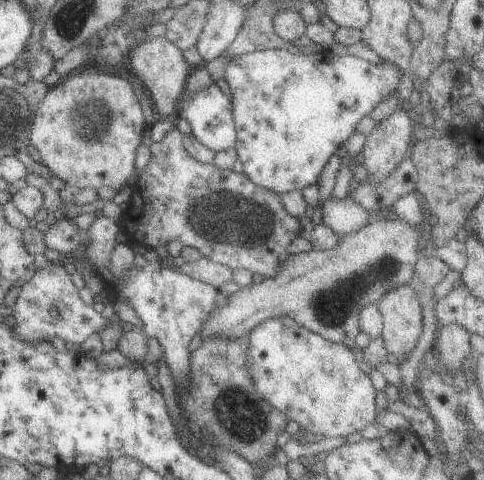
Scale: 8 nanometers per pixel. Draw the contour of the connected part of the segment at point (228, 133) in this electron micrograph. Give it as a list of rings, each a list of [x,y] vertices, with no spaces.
[[[215,83],[192,94],[177,111],[189,123],[190,134],[205,148],[217,153],[234,147],[230,98]]]

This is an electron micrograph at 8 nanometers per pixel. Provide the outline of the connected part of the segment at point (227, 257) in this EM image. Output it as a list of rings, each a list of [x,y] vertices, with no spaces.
[[[173,127],[170,131],[165,133],[165,136],[152,143],[148,149],[150,150],[150,158],[147,165],[144,166],[142,173],[138,176],[137,180],[132,186],[135,193],[135,199],[129,200],[126,206],[129,206],[129,210],[125,210],[125,214],[121,215],[121,230],[125,230],[125,234],[129,234],[129,238],[133,238],[133,242],[139,242],[141,246],[149,246],[149,250],[157,250],[157,246],[167,246],[169,241],[179,241],[182,246],[191,246],[198,250],[204,258],[209,258],[211,262],[218,263],[227,268],[244,269],[251,274],[259,274],[264,277],[273,276],[277,272],[277,268],[281,261],[288,255],[287,246],[290,242],[301,234],[301,229],[297,218],[291,217],[280,204],[280,196],[271,190],[263,189],[262,187],[252,184],[242,173],[232,172],[230,169],[217,169],[212,163],[201,163],[193,160],[184,149],[182,145],[182,138],[184,136],[177,130],[177,127]]]

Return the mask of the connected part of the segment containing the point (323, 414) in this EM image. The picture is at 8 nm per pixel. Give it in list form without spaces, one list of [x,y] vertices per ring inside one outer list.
[[[266,319],[264,322],[257,324],[249,333],[247,333],[247,354],[245,356],[245,368],[249,372],[249,378],[253,378],[253,388],[255,392],[265,400],[269,402],[269,406],[273,406],[277,412],[281,412],[285,416],[285,421],[296,422],[297,426],[306,430],[307,434],[319,434],[323,436],[323,439],[335,437],[335,436],[349,436],[354,432],[361,431],[365,426],[372,423],[373,418],[375,417],[375,393],[368,375],[365,372],[362,372],[355,362],[355,356],[353,356],[351,350],[341,344],[333,343],[321,338],[317,334],[298,326],[293,323],[290,326],[283,326],[279,319]]]

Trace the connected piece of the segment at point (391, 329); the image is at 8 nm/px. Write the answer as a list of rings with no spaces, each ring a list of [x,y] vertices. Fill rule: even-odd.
[[[408,282],[387,290],[376,301],[382,317],[381,341],[393,357],[408,355],[422,330],[422,315],[416,289]]]

